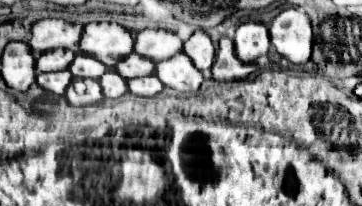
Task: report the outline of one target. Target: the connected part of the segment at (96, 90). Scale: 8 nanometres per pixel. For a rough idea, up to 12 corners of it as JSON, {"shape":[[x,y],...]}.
{"shape":[[86,78],[86,104],[98,104],[104,96],[100,82]]}

